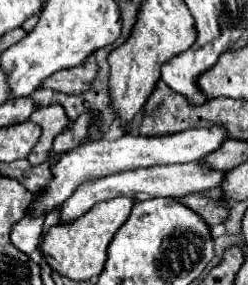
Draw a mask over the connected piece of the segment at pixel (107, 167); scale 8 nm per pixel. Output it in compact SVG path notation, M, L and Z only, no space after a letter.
M213 125L211 129L201 127L201 129L189 129L181 131L169 137L143 137L143 135L131 135L125 133L117 141L93 141L93 143L83 143L59 157L57 163L51 165L51 181L33 197L31 209L27 211L29 217L41 217L53 211L55 207L63 205L73 191L85 183L93 181L95 177L105 177L113 173L121 173L127 169L141 169L141 167L153 167L153 165L175 165L175 163L191 163L191 161L203 161L209 153L217 151L225 141L229 139L227 129Z

